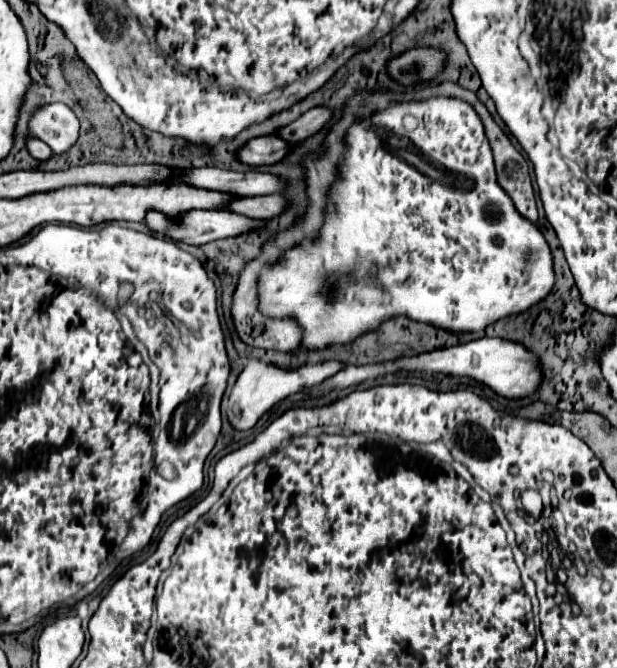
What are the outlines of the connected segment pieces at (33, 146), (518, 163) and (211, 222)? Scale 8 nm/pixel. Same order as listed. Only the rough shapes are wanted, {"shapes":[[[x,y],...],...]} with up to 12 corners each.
{"shapes":[[[28,139],[28,151],[38,161],[48,161],[52,149],[36,139]],[[474,93],[498,185],[522,217],[538,217],[528,163]],[[194,211],[182,223],[162,215],[144,219],[152,229],[186,245],[206,245],[266,227],[232,211]]]}

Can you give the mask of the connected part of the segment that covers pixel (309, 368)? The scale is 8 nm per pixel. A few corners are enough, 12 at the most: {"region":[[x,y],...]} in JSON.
{"region":[[250,357],[230,399],[228,419],[246,431],[278,401],[310,389],[342,361],[282,369]]}

